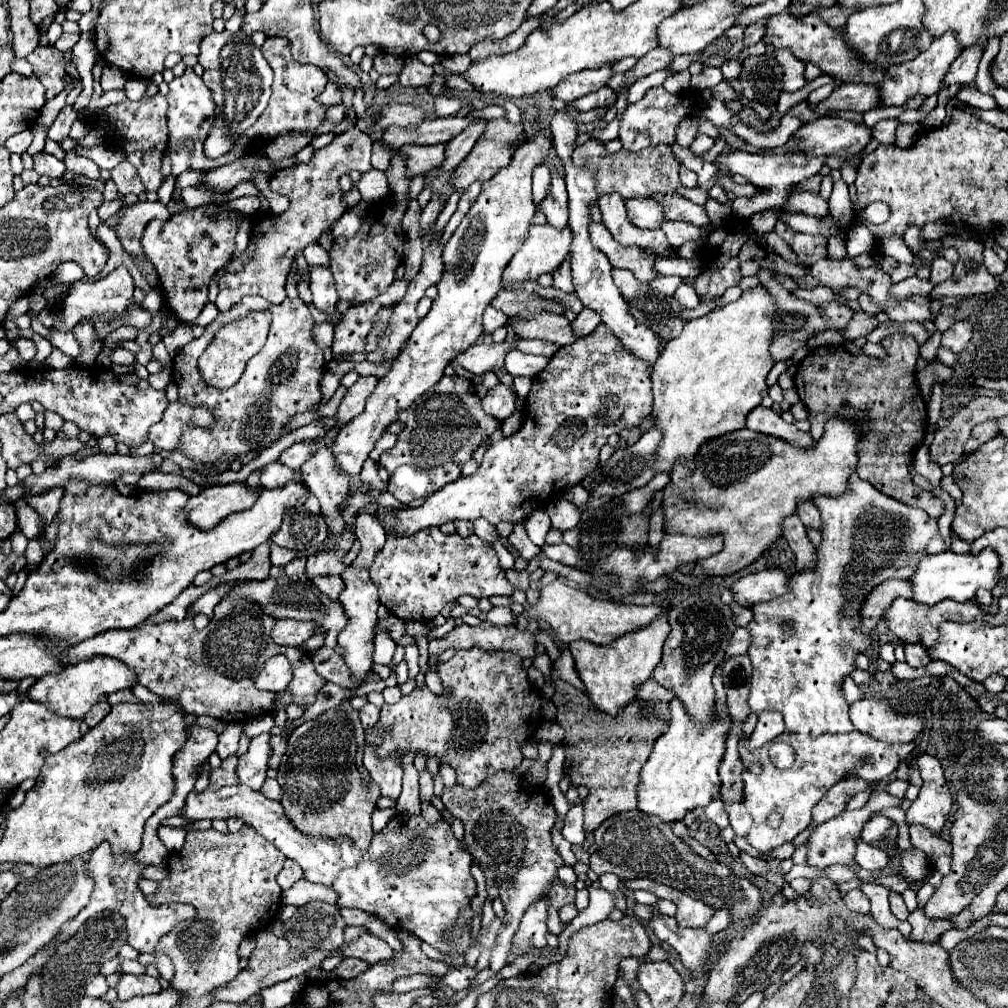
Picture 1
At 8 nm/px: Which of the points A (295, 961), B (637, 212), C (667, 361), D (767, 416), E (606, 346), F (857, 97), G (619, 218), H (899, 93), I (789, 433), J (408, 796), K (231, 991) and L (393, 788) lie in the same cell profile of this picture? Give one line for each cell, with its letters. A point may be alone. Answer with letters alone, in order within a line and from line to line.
A K
B
C
D I
E
F
G
H
J
L

